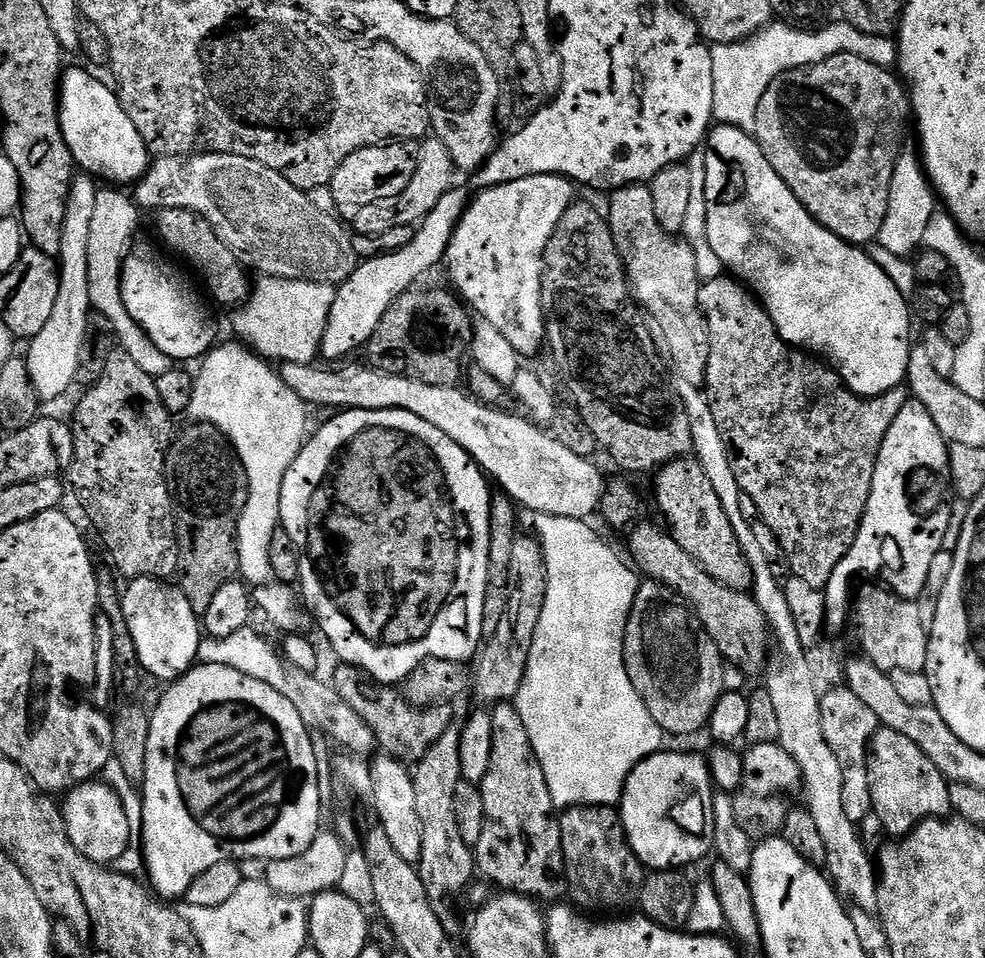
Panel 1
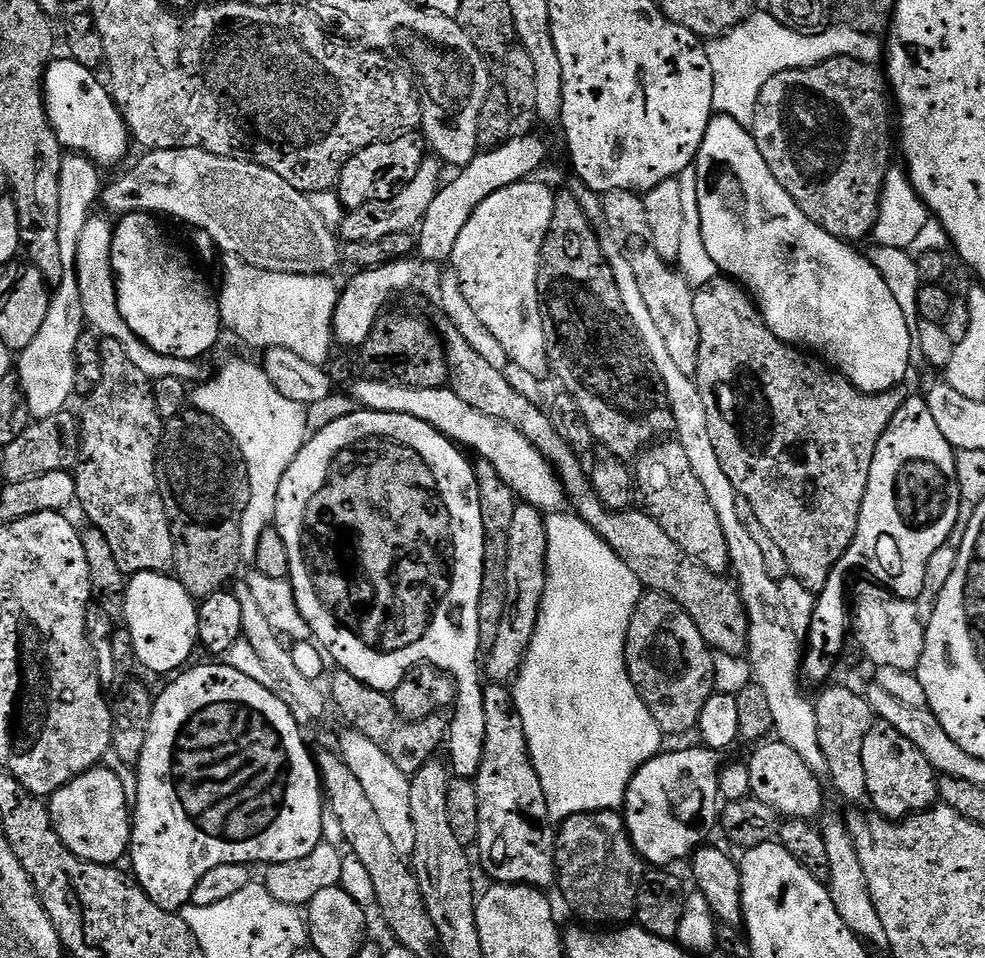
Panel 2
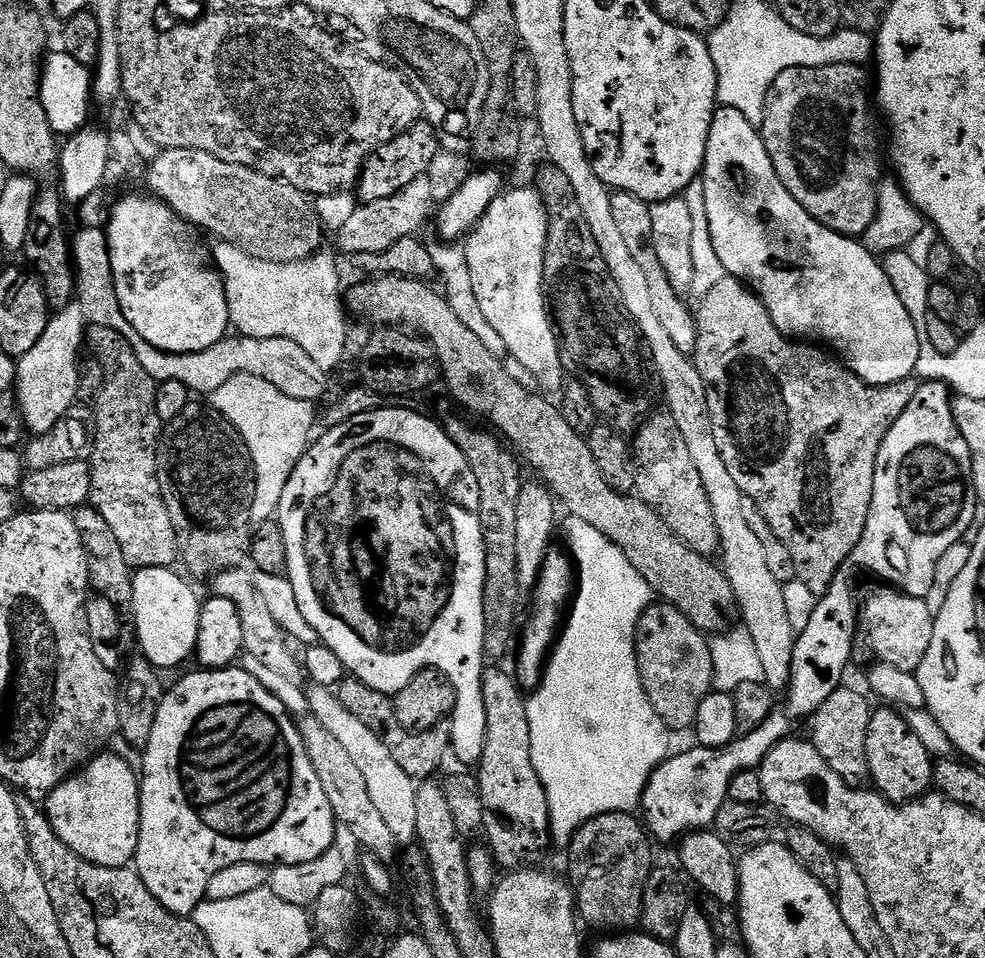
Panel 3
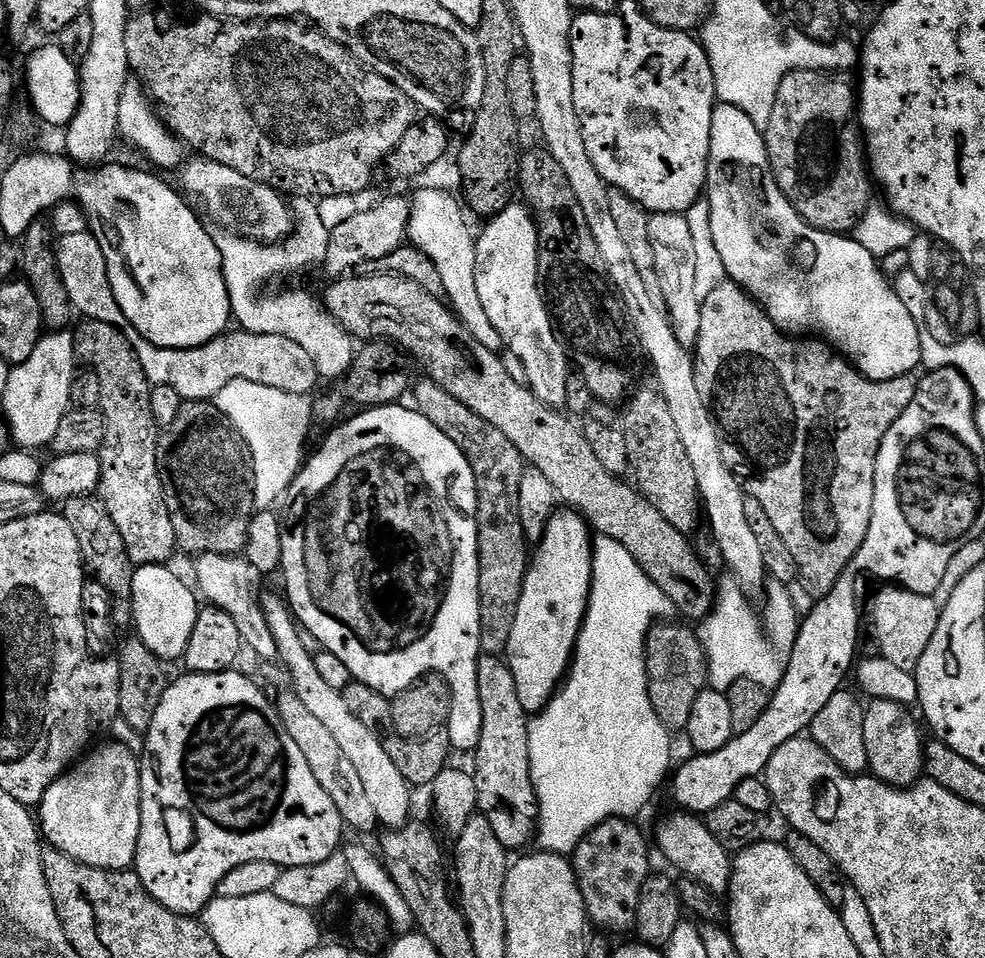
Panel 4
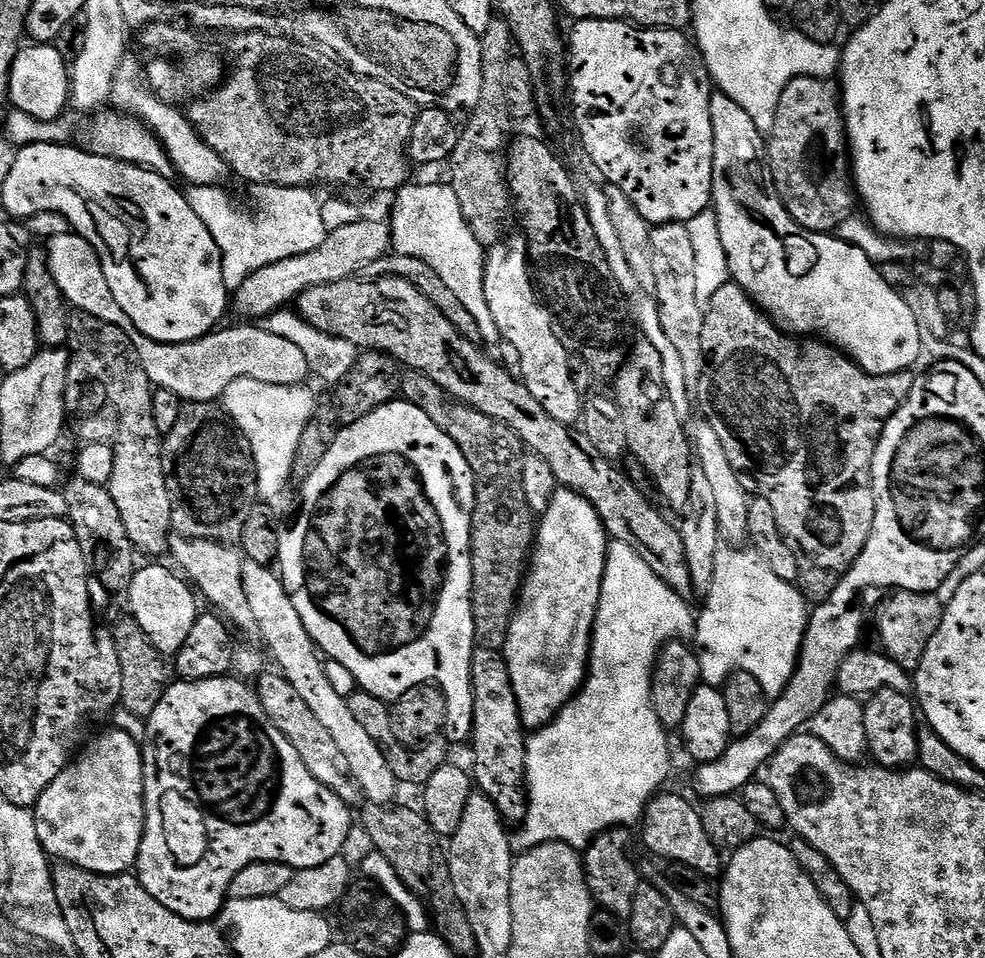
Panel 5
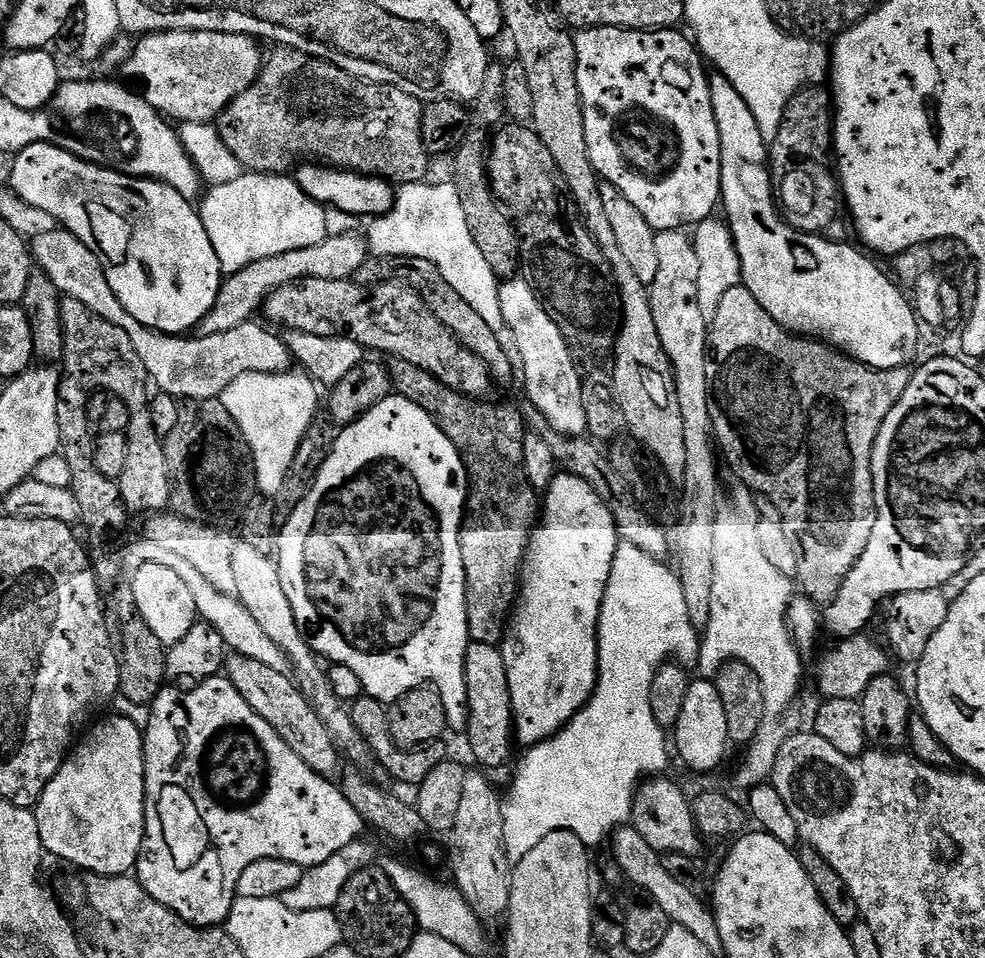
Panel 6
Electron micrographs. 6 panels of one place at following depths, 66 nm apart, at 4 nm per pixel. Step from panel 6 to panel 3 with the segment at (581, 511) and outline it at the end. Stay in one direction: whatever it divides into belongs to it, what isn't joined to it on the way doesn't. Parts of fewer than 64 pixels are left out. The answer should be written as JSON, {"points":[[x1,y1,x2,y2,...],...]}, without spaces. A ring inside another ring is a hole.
{"points":[[553,550,549,552,546,562,540,571,540,580,534,589,532,600,532,617,524,628,524,641,519,641,520,665,514,668,519,683,525,689,532,690,539,685,548,657,558,639,566,609,574,596,574,561,567,551],[536,596,536,597,535,597],[528,687,528,688,527,688]]}

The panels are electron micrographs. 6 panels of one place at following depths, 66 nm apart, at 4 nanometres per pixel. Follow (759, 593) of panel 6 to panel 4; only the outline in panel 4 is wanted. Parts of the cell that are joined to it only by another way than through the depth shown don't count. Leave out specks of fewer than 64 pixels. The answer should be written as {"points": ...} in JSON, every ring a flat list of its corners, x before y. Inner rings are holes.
{"points":[[735,578,719,581,716,604,712,613,702,622,699,629,700,641,704,643,704,653,708,659,708,682,713,692,727,693,730,686,739,680,758,682,758,686,775,690,782,682,788,668,788,656,800,629,796,616,796,604,787,587,775,582,766,588,768,596,768,636,764,636,764,624,752,609,749,593,740,587]]}

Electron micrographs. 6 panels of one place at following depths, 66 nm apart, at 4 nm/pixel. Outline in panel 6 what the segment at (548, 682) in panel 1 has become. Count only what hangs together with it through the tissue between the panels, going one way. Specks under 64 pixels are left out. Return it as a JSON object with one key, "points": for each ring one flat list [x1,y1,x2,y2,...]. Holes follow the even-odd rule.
{"points":[[621,542,616,547,610,582,602,594,598,613,600,670,596,689,592,692,592,699,563,732,529,747,524,761,515,765,510,785,512,793,503,797,504,841,509,861,526,858,526,854,530,854,530,850,546,838,546,834,554,834,558,830,578,834,588,849,596,850,617,828,631,821,636,789,642,781,663,773,660,771,667,766,670,740,664,737,667,736,665,729,654,722,654,713,650,710,650,686,654,682,654,674,669,658,676,662,699,661,701,637,690,622,690,614,686,614,686,598,682,595,680,579,666,565,664,560,655,560,633,544]]}

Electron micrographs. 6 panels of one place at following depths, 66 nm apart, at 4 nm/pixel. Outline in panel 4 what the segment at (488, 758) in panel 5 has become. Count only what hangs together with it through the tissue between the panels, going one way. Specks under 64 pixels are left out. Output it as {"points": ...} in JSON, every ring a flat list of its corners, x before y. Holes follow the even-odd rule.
{"points":[[481,655,478,662,478,698,482,698,482,738,478,742,474,759,476,768,474,775,478,786,479,811,494,826,494,834,498,834,498,842,509,850,524,848,533,843,538,831,540,818,540,803,536,797,536,787,532,781,530,770,530,742,528,741,528,726,530,713,518,699,518,686,514,683,514,674,510,670,507,659,499,656]]}

